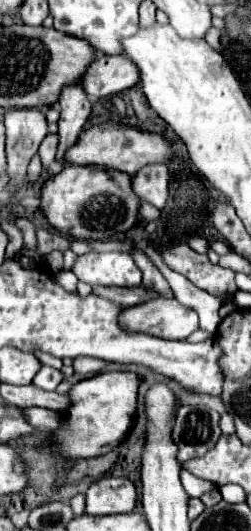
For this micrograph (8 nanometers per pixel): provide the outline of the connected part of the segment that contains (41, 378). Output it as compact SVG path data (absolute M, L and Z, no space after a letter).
M41 367L39 373L35 375L33 379L33 385L39 387L39 389L45 389L45 391L55 391L55 387L63 381L63 373L53 369L53 367Z

